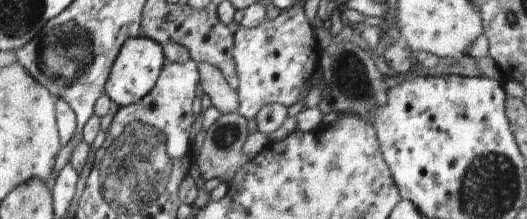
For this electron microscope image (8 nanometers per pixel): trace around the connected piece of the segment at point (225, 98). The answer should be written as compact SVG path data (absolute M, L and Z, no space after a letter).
M198 62L199 82L202 89L210 97L211 105L221 114L236 112L239 104L237 91L228 84L222 72L211 63Z

